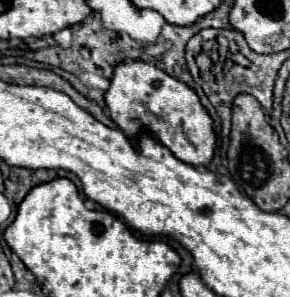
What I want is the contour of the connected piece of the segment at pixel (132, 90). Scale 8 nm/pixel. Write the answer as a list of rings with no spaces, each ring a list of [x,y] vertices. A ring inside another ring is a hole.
[[[144,61],[122,63],[122,67],[114,69],[110,83],[104,95],[106,109],[118,129],[132,141],[134,149],[138,149],[138,137],[146,133],[170,149],[176,159],[192,167],[206,167],[212,161],[216,149],[214,121],[188,85]]]

